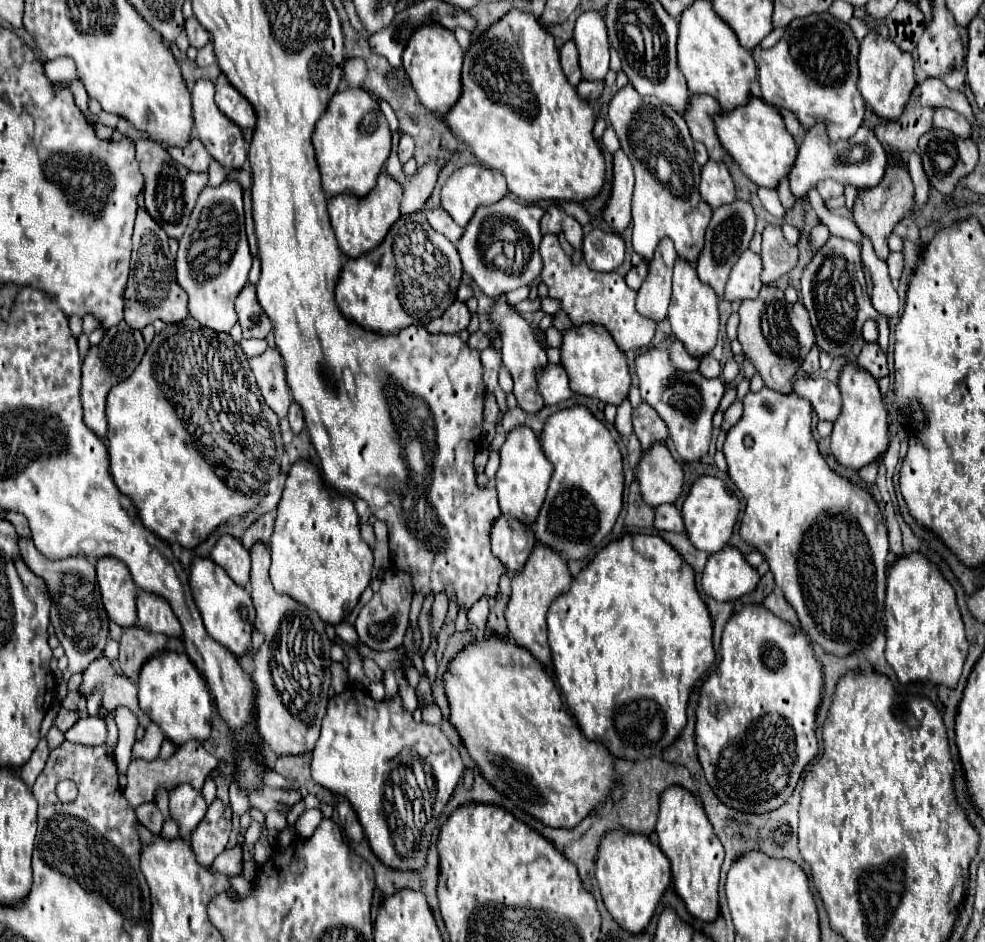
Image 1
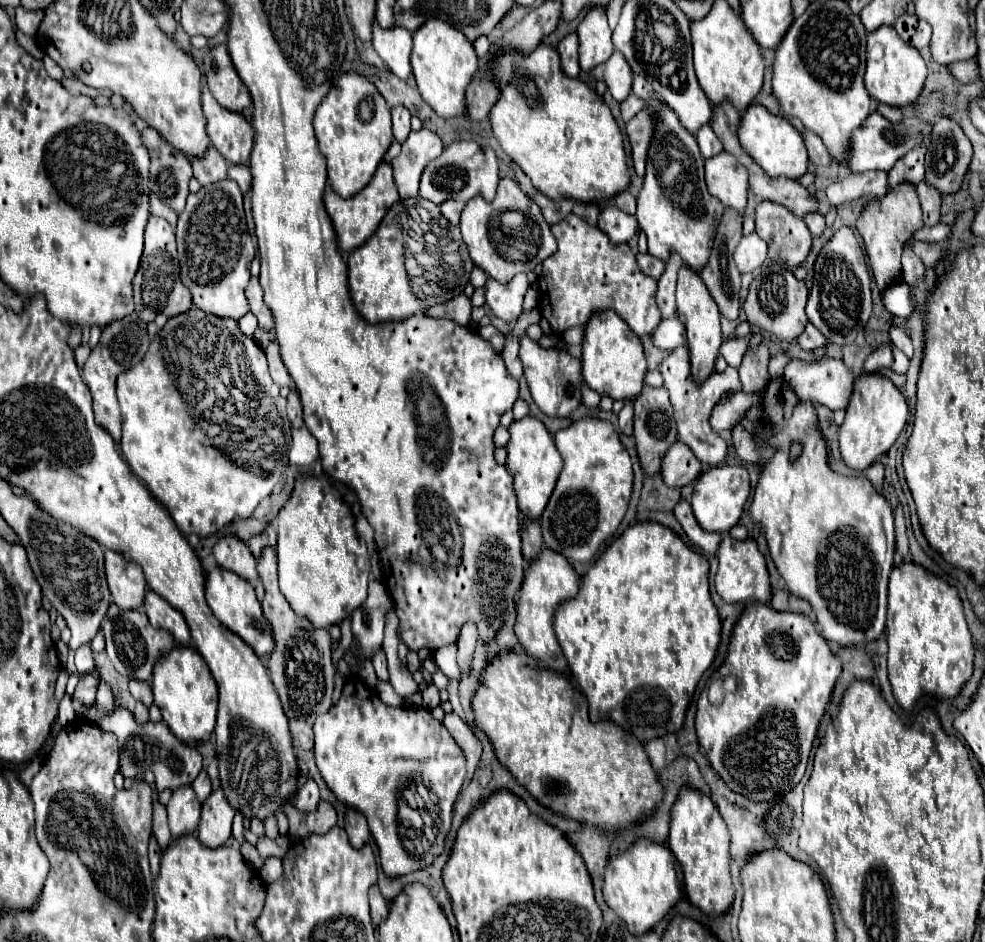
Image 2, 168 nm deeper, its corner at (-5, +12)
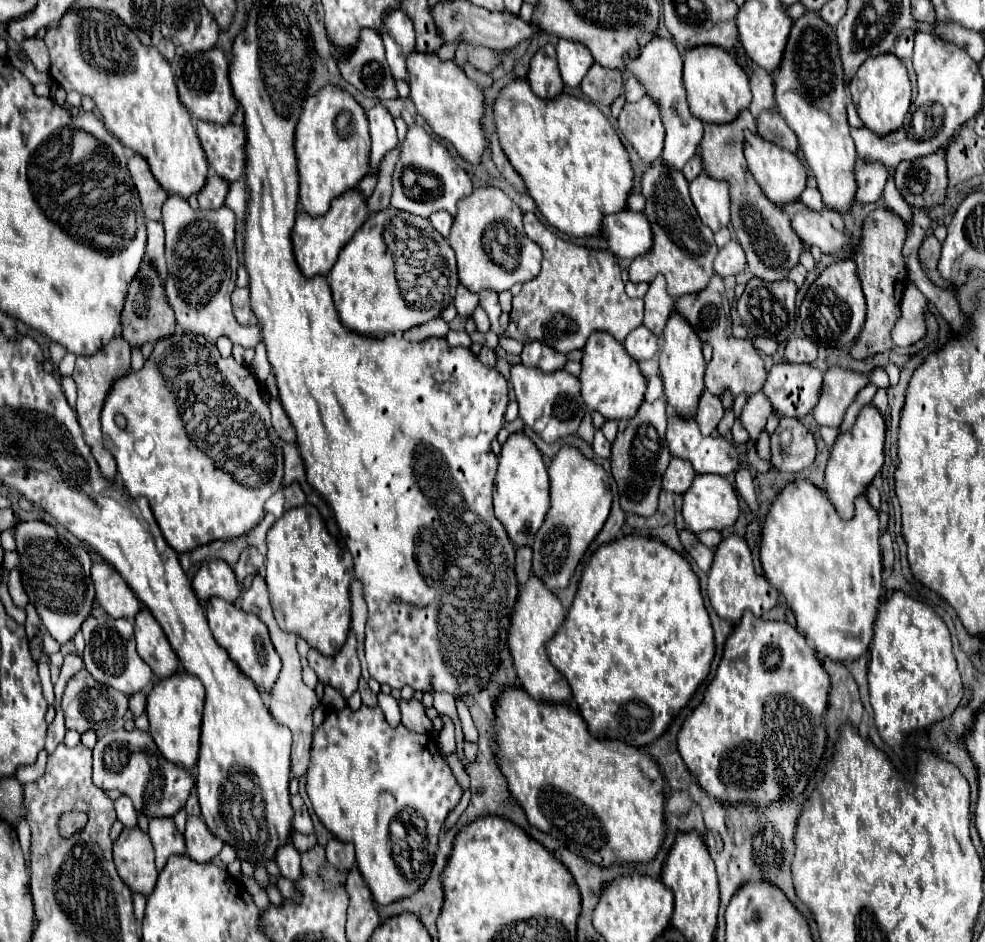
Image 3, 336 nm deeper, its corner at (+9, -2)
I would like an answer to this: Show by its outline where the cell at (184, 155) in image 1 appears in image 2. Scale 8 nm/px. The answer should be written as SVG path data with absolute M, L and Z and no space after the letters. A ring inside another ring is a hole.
M208 147L204 157L188 157L188 159L190 159L190 165L194 169L194 177L202 185L210 185L210 183L226 179L228 163L214 147Z

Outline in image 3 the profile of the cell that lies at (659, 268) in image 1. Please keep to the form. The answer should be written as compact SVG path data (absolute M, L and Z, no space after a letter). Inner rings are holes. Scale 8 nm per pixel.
M658 275L652 283L650 289L644 297L646 303L646 311L644 311L644 325L656 335L660 337L664 331L664 325L672 313L672 297L666 291L666 279L664 275Z

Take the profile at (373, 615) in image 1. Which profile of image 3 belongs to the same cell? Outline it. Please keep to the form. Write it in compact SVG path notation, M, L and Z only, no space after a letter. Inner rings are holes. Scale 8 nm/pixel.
M354 633L348 635L344 647L332 657L324 657L318 651L310 649L308 665L316 671L320 683L334 687L344 699L348 699L358 689L358 679L360 679L360 661L356 655Z

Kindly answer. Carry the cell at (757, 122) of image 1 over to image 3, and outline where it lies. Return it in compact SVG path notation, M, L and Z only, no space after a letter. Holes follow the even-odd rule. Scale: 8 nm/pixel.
M748 135L744 153L746 153L746 161L748 161L748 167L750 167L756 183L760 185L760 189L772 203L776 203L776 205L792 203L806 189L808 173L806 173L806 167L800 163L800 159L796 157L796 153L784 151L784 149L776 147L774 143L768 143L766 139L762 141L758 135Z

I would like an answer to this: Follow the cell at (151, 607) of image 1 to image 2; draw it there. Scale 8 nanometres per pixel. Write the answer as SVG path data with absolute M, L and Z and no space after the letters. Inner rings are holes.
M148 591L146 601L144 601L144 609L150 619L150 625L154 625L156 629L172 631L178 645L190 643L190 631L188 631L184 615L178 609L174 609L168 601L158 597L154 591Z

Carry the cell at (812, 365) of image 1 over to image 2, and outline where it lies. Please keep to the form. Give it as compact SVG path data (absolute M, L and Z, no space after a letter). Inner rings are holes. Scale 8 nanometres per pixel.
M808 323L806 329L804 329L804 333L798 337L798 343L800 343L800 347L804 351L814 351L814 349L826 345L828 341L826 341L826 337L812 323Z

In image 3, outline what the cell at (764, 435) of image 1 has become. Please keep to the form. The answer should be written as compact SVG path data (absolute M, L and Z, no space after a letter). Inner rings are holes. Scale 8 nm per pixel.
M810 481L790 483L766 517L760 549L764 575L796 613L798 631L802 629L800 633L824 657L856 661L872 643L882 597L882 553L878 539L878 513L864 495L856 499L856 515L844 521L826 493Z

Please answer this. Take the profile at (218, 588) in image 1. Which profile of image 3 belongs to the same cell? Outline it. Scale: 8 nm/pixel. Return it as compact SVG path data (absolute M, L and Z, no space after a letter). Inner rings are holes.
M208 599L208 603L204 603L204 609L206 609L206 617L218 645L228 651L230 659L234 659L238 669L248 679L252 679L260 691L270 693L280 675L282 663L270 641L268 627L254 613L244 613L234 603L224 603L224 599Z

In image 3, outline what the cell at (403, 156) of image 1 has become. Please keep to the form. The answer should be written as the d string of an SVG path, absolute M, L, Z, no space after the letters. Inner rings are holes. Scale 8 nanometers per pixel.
M380 103L366 109L366 117L368 117L368 125L370 125L370 139L372 139L370 165L372 165L372 173L378 175L384 155L398 145L396 127L394 127L392 115Z

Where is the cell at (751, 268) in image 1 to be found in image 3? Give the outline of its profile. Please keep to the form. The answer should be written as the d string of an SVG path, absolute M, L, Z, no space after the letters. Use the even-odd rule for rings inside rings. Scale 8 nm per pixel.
M730 241L728 245L724 245L714 259L714 271L720 277L736 275L736 273L744 271L744 267L746 267L746 255L738 241Z

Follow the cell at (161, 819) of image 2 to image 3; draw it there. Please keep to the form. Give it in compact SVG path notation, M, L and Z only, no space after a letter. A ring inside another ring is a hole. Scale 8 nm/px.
M138 827L124 829L114 841L114 865L132 893L148 897L154 891L158 871L154 867L152 841Z

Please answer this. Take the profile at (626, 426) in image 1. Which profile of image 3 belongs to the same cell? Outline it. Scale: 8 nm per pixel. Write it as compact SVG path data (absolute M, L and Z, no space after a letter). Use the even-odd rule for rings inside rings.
M600 429L594 433L592 449L594 449L594 453L596 453L598 457L606 457L606 459L610 457L610 443L606 441L606 437L602 435L602 431L600 431Z

